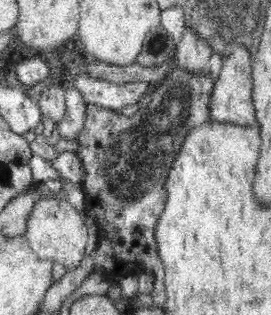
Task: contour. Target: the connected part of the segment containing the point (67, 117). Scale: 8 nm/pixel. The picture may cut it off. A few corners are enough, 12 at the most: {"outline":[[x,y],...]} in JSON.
{"outline":[[73,87],[65,92],[63,119],[48,130],[59,140],[77,139],[85,119],[86,102]]}

